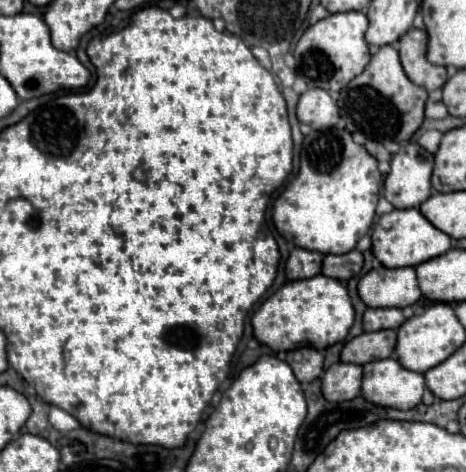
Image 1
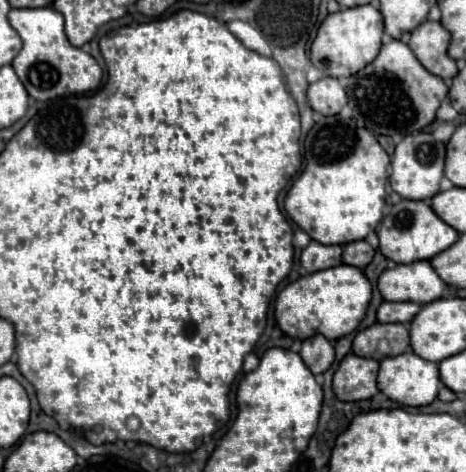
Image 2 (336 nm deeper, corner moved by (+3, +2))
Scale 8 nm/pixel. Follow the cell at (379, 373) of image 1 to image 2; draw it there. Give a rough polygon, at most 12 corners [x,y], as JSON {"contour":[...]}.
{"contour":[[405,351],[381,361],[379,391],[411,407],[429,405],[439,365]]}

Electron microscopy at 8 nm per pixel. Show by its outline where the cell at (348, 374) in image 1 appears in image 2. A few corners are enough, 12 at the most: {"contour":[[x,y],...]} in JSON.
{"contour":[[349,353],[333,375],[339,401],[379,393],[379,361]]}

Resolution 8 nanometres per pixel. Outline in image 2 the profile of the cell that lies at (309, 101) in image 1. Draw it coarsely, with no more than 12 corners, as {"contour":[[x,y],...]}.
{"contour":[[335,77],[307,89],[307,101],[321,115],[337,115],[347,93]]}

